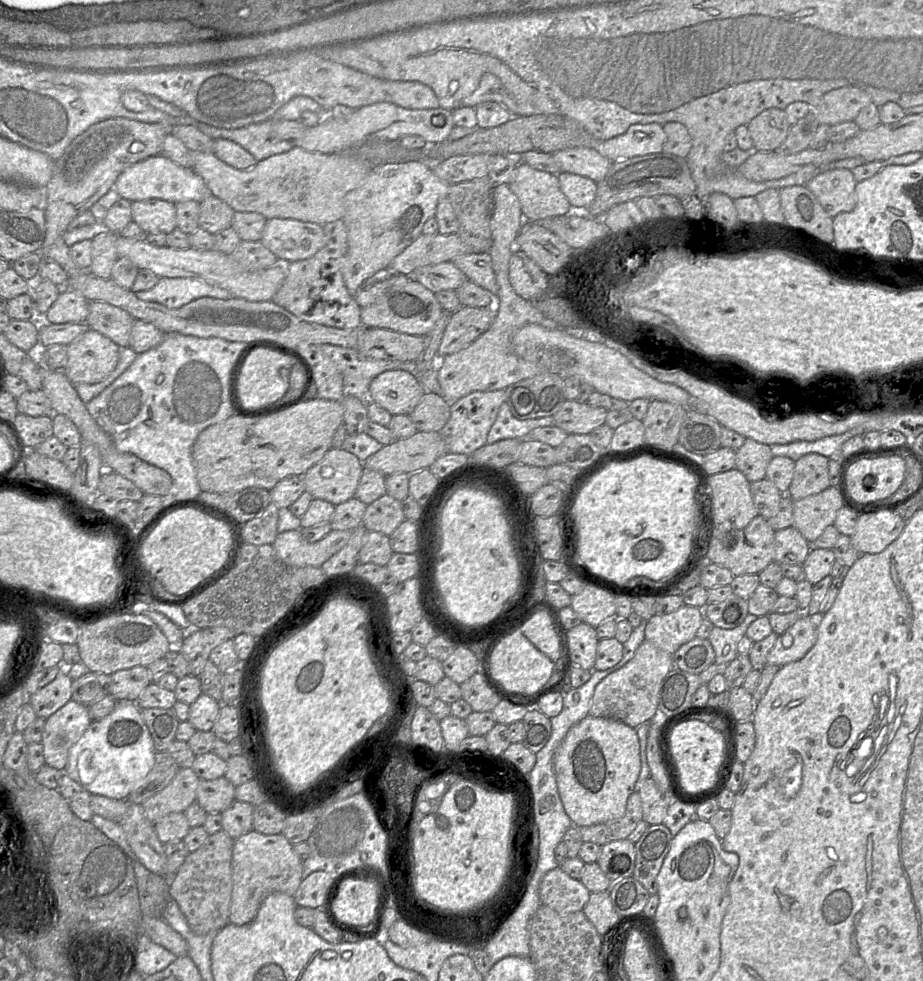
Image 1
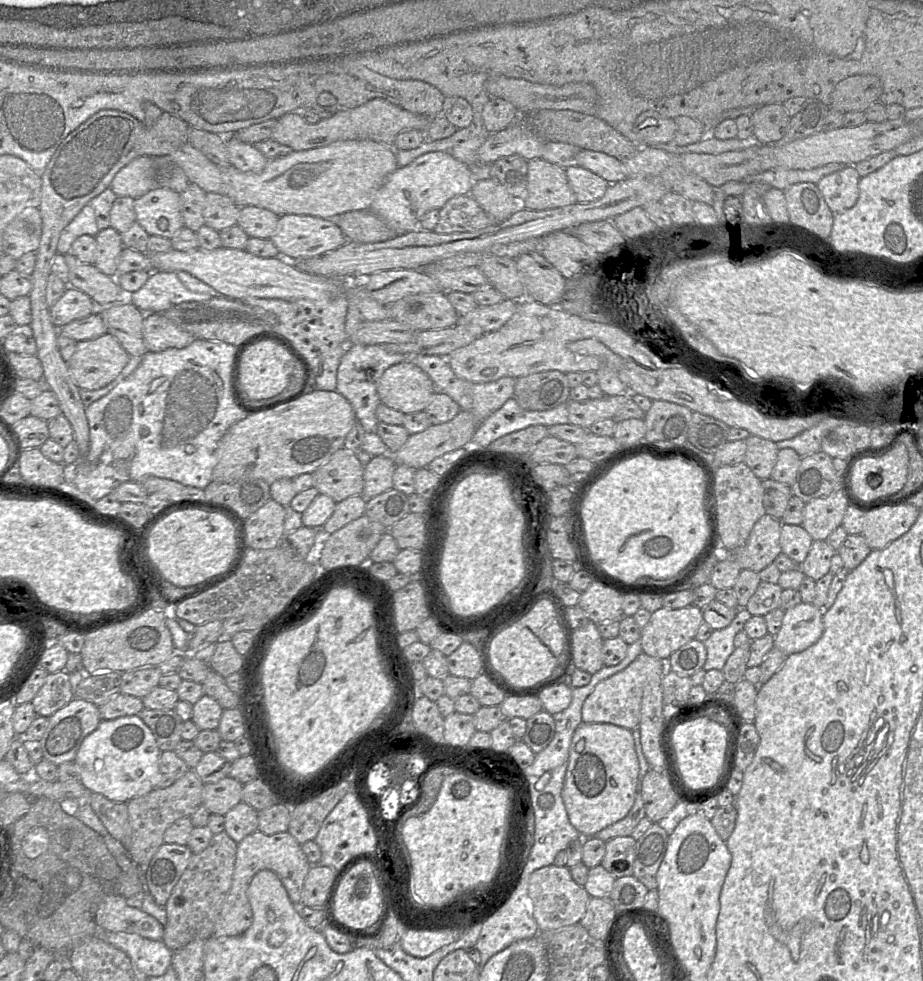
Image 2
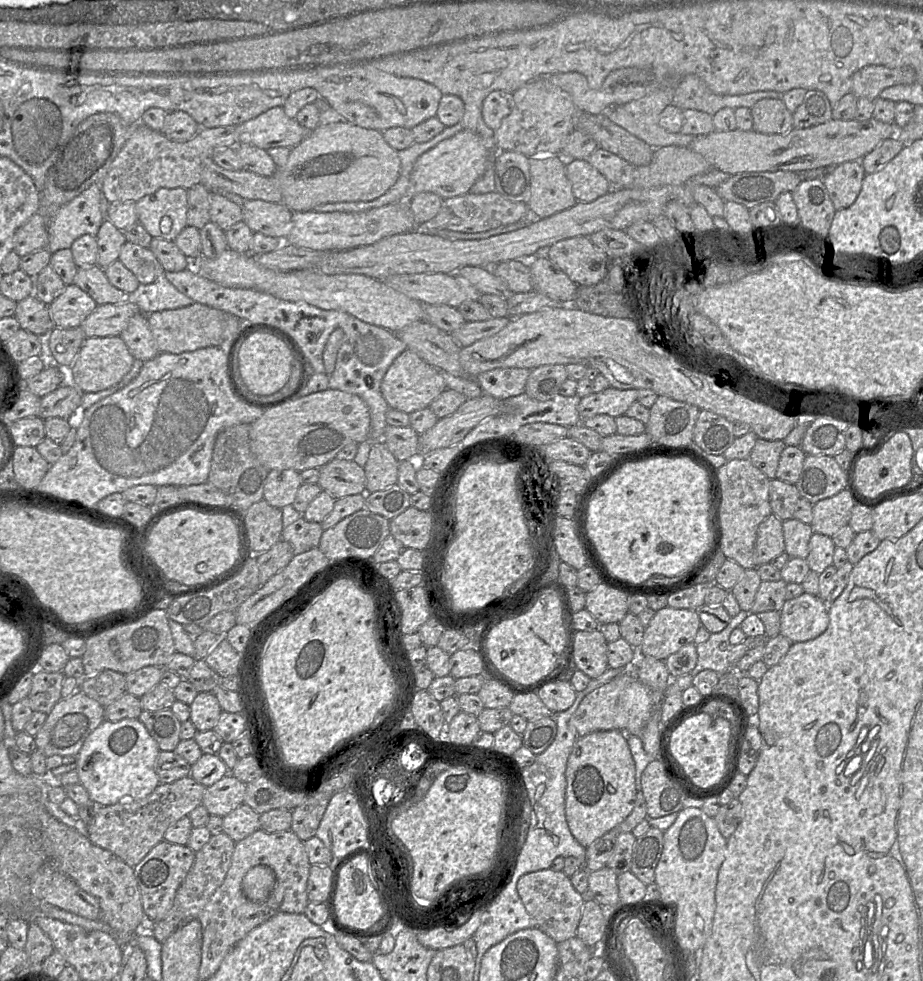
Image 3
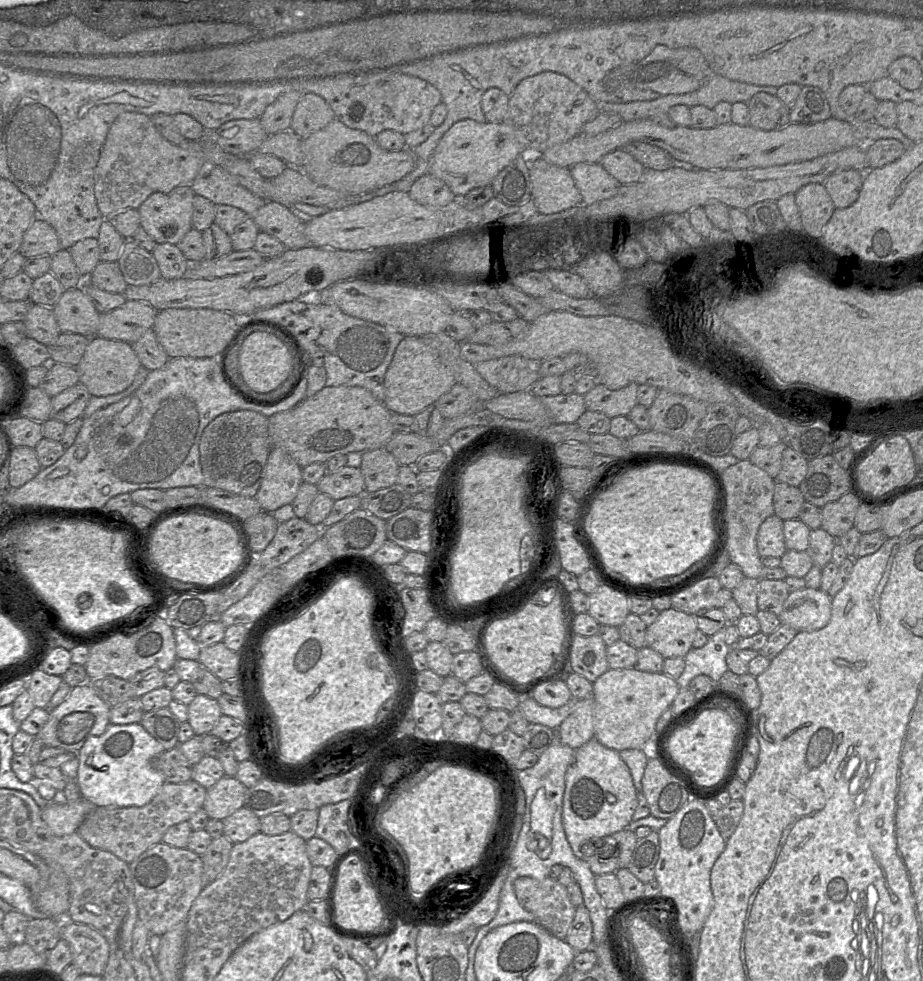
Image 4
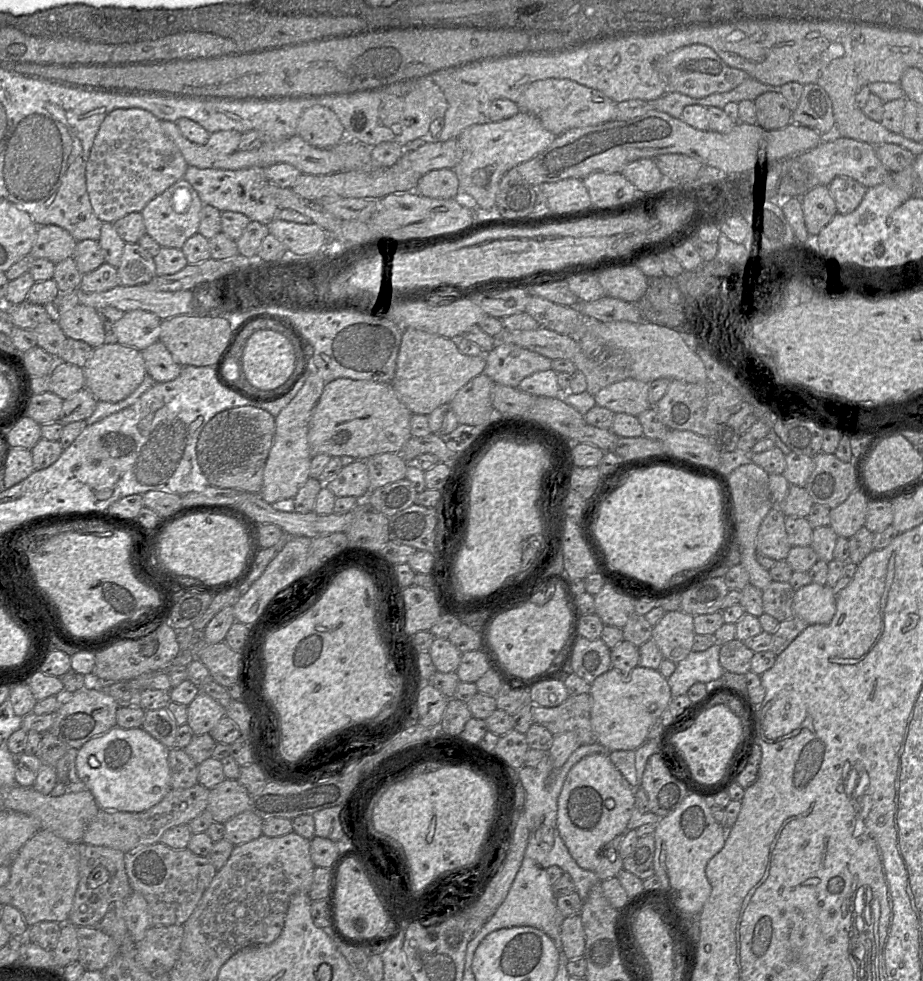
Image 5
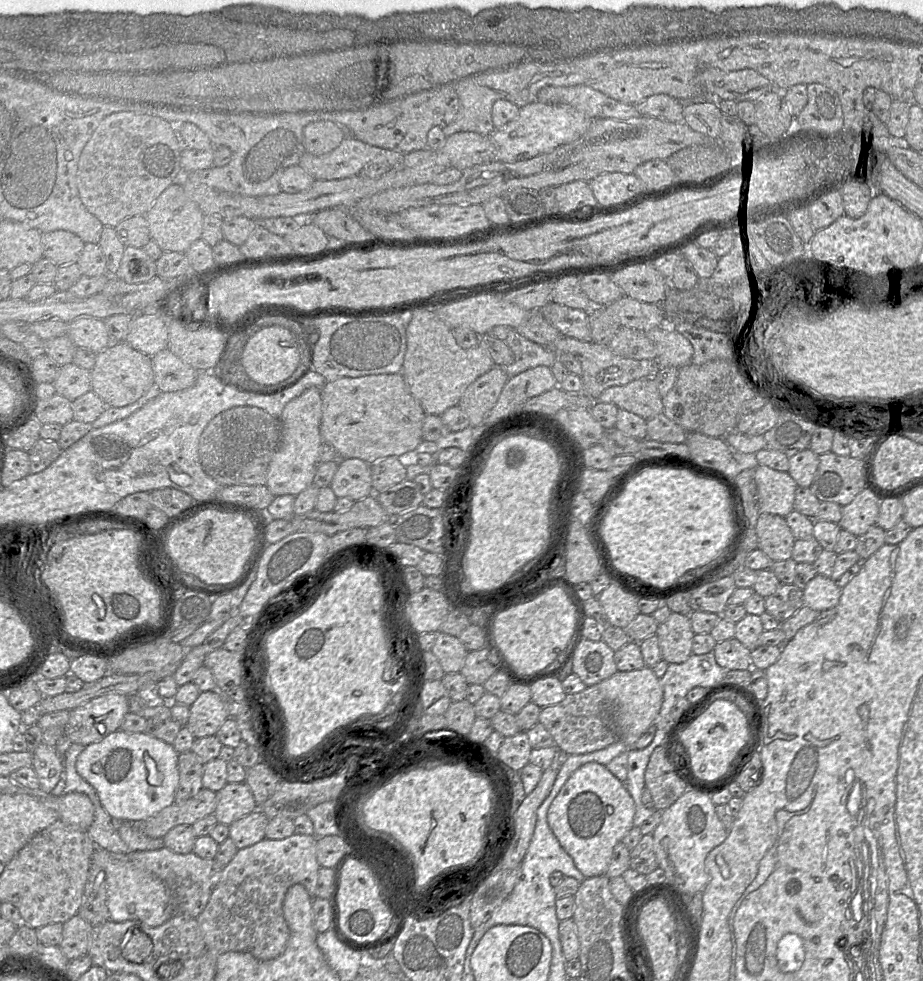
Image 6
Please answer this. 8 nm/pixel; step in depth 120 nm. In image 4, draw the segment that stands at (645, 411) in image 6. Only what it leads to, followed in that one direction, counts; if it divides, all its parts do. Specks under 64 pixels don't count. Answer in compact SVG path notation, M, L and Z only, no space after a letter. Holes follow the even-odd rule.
M599 383L584 395L587 410L599 411L609 418L627 416L637 404L637 383L613 390Z

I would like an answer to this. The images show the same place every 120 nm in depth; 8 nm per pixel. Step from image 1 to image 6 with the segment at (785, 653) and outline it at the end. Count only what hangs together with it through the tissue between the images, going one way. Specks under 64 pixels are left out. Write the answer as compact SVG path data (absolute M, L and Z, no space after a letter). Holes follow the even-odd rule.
M817 574L803 589L804 606L817 612L831 609L838 604L841 590L836 581Z

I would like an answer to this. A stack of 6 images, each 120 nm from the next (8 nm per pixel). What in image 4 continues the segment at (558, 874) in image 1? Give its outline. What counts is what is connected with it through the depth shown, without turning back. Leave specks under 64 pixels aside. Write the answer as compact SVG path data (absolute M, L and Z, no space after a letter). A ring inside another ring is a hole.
M519 877L514 882L514 890L520 905L535 917L535 923L553 936L565 940L576 913L571 903L567 887L557 880Z

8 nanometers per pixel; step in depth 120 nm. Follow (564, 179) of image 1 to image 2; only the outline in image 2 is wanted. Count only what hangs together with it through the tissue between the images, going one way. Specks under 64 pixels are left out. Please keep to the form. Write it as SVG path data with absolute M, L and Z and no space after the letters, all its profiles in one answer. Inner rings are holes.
M580 166L568 167L565 172L567 182L577 203L589 203L598 200L605 194L610 185L600 176Z

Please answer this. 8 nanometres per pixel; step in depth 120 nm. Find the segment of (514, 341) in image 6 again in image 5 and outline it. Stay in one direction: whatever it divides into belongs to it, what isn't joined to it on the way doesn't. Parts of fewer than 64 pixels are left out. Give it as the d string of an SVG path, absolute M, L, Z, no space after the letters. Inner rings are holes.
M497 343L495 347L485 354L486 365L483 374L489 376L495 384L517 388L519 383L527 376L551 369L552 360L536 352L519 347L514 344Z

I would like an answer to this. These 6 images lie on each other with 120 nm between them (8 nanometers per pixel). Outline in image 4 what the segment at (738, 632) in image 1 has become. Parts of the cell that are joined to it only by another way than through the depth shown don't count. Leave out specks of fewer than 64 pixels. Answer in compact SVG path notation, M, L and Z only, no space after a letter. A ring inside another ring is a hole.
M726 627L708 637L707 643L701 648L692 647L683 657L685 667L676 680L680 689L688 689L690 681L700 674L709 676L716 682L729 668L726 656L730 646L725 642Z

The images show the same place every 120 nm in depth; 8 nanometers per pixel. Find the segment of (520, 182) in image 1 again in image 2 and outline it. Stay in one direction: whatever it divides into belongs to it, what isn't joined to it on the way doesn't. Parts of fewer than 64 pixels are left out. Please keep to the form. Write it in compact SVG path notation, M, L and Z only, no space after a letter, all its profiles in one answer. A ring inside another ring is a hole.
M542 158L528 161L526 197L521 206L539 211L565 207L576 203L565 169Z

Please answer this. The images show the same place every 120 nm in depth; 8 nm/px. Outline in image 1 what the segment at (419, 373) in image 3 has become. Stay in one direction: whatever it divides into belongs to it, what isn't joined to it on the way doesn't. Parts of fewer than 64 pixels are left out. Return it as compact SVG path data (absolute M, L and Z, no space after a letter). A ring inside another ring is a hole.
M401 369L385 371L372 379L370 401L392 415L409 415L420 402L425 390L410 372Z

